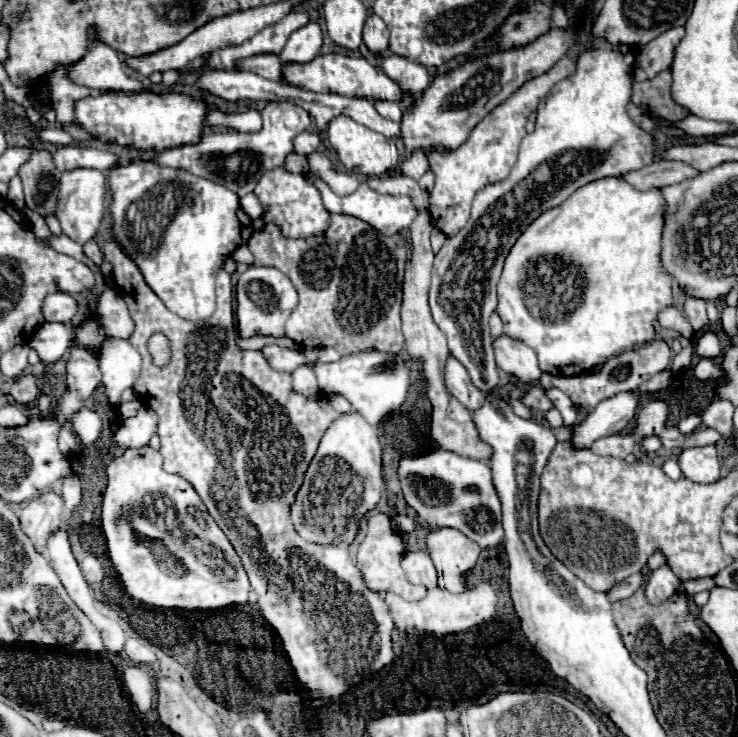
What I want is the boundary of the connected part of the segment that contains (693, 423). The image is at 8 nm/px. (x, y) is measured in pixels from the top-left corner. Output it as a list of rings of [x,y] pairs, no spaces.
[[[688,415],[686,419],[682,419],[678,423],[678,431],[684,435],[690,435],[692,431],[696,431],[696,427],[700,425],[700,415]]]

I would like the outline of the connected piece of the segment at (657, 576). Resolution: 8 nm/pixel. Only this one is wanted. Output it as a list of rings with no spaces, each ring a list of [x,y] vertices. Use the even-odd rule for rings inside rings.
[[[662,565],[660,569],[650,573],[646,595],[648,595],[650,603],[662,603],[670,595],[674,595],[678,591],[678,587],[680,587],[680,579],[672,573],[672,569],[668,565]]]

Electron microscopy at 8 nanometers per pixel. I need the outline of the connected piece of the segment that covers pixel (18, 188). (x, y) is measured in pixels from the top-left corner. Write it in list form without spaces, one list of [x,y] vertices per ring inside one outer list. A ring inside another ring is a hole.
[[[14,177],[14,179],[10,181],[8,201],[12,201],[18,209],[24,207],[24,193],[22,193],[22,181],[20,181],[20,177]]]

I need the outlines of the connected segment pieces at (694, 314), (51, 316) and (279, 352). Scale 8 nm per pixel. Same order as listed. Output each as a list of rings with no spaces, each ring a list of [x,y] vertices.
[[[688,297],[686,303],[684,303],[684,313],[686,313],[688,321],[692,323],[692,327],[696,331],[700,331],[708,323],[708,317],[706,317],[706,301],[704,299]]]
[[[52,293],[44,301],[44,319],[68,323],[78,313],[78,301],[68,293]]]
[[[266,345],[260,349],[264,359],[272,365],[272,369],[280,371],[280,373],[292,373],[296,367],[300,365],[312,365],[302,351],[296,351],[296,349],[286,349],[286,347],[280,347],[280,345]]]

